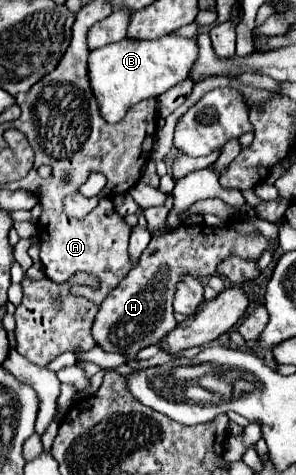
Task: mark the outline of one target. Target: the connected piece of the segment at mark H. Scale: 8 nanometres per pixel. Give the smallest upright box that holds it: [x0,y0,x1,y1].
[92,225,268,355]

